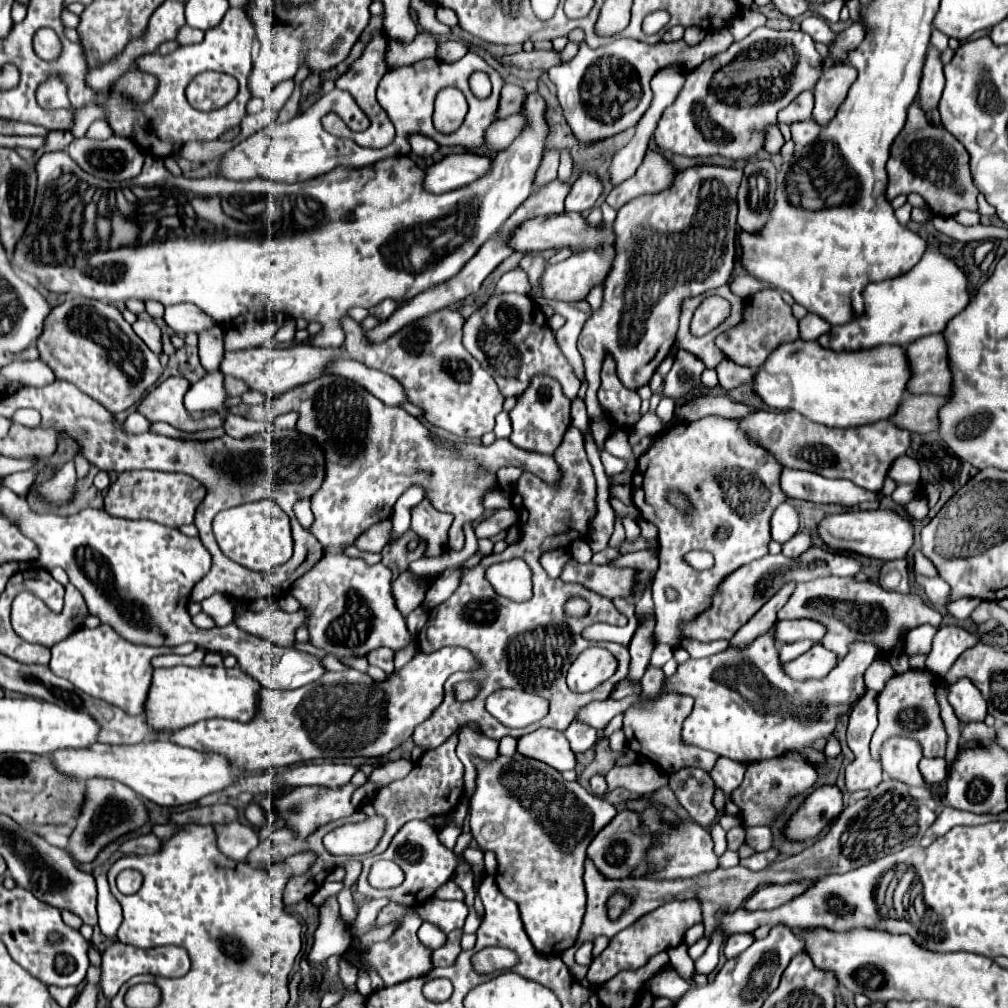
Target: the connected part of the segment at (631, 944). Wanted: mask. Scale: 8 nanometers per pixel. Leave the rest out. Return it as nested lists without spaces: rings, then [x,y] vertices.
[[[694,900],[668,902],[658,906],[656,910],[648,912],[646,916],[642,916],[640,920],[636,920],[632,926],[628,926],[622,932],[618,932],[610,940],[608,948],[600,956],[596,956],[592,960],[592,964],[588,968],[588,974],[586,974],[588,982],[590,984],[604,984],[604,982],[612,980],[622,970],[638,970],[638,968],[642,968],[648,962],[650,956],[680,945],[684,939],[684,932],[696,922],[702,922],[702,910],[700,910],[700,904],[694,902]]]

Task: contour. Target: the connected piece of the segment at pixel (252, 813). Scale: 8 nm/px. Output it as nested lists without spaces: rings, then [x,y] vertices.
[[[258,802],[248,804],[244,814],[246,814],[248,822],[250,822],[250,824],[254,824],[254,826],[258,826],[258,828],[264,828],[264,826],[268,826],[268,824],[270,824],[270,822],[268,822],[268,810],[266,810],[264,806],[260,806]]]

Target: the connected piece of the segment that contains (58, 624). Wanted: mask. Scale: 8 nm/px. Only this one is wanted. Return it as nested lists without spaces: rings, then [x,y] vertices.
[[[72,584],[66,586],[66,604],[60,614],[52,612],[38,596],[34,596],[32,592],[26,592],[26,590],[20,592],[12,602],[12,628],[14,628],[14,632],[18,632],[18,636],[22,636],[26,642],[38,642],[48,648],[66,640],[76,630],[82,630],[86,618],[88,618],[86,602],[84,602],[82,594]]]

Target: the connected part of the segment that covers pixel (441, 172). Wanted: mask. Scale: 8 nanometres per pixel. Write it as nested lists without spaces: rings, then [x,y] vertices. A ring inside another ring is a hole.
[[[450,154],[426,170],[426,188],[434,194],[464,188],[490,172],[492,160],[482,154]]]

